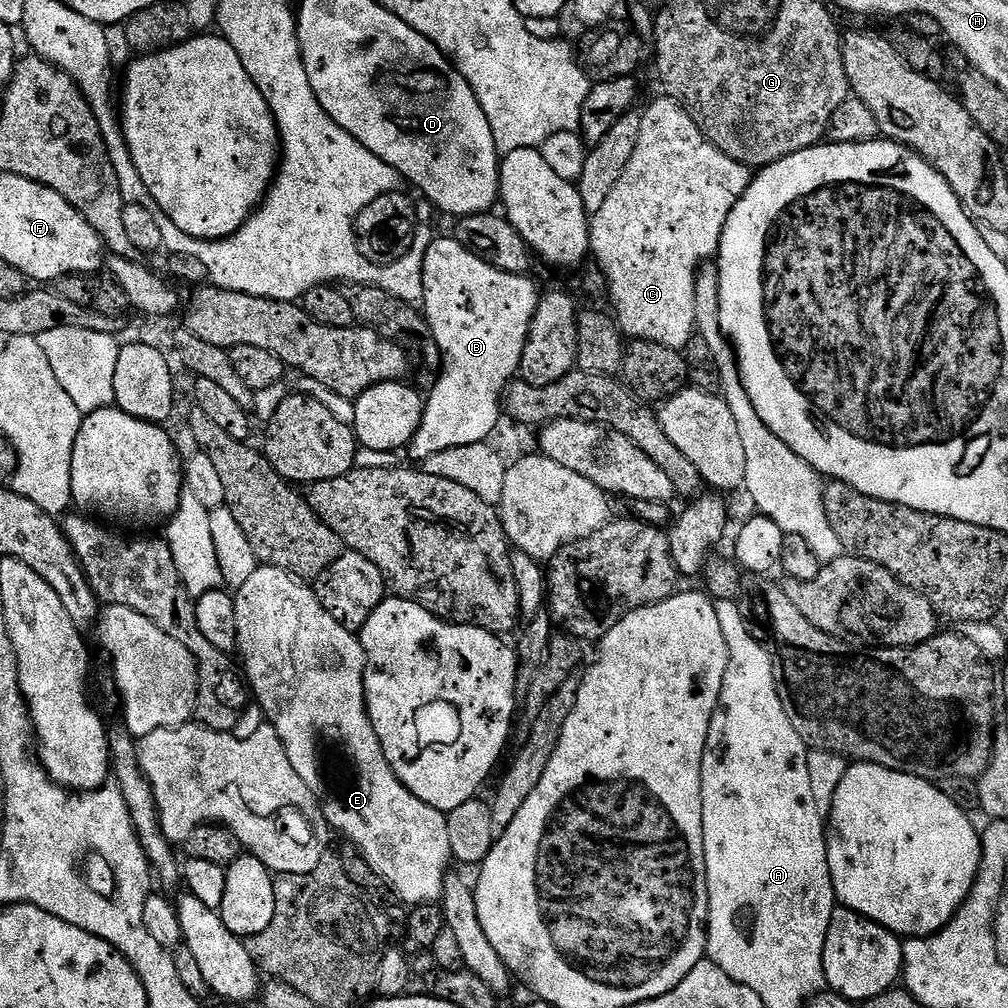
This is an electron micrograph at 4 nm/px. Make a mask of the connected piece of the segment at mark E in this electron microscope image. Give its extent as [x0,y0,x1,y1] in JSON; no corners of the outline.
[234,567,453,905]

